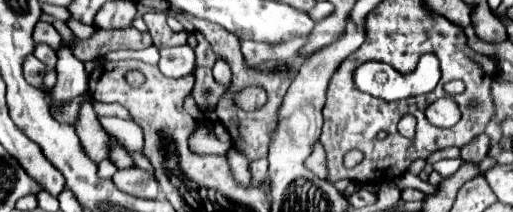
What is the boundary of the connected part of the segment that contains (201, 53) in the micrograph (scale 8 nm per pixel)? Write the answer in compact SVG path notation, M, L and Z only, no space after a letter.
M196 34L196 38L198 38L198 46L194 49L196 67L209 66L209 68L213 68L217 56L212 52L212 46L200 34Z

